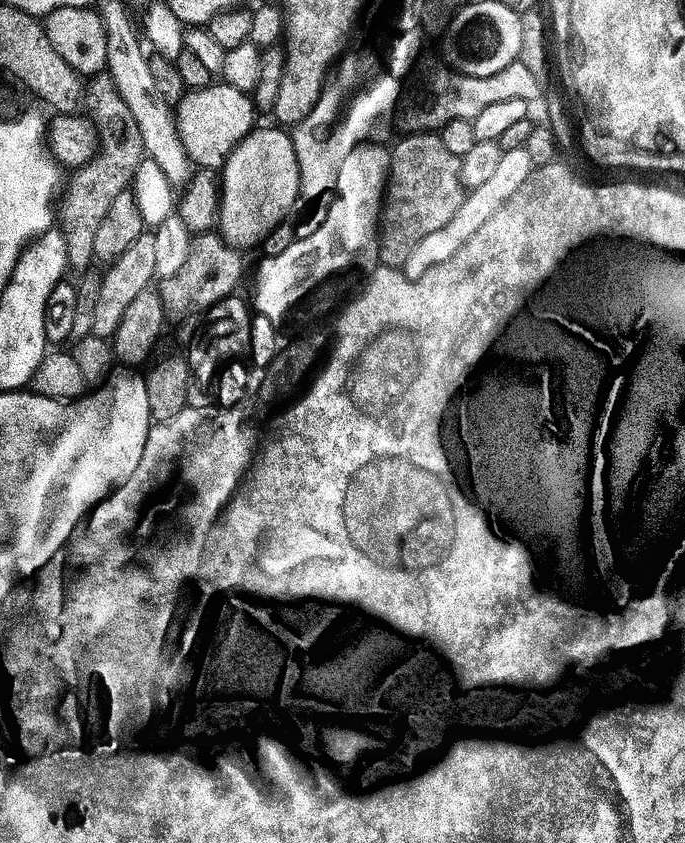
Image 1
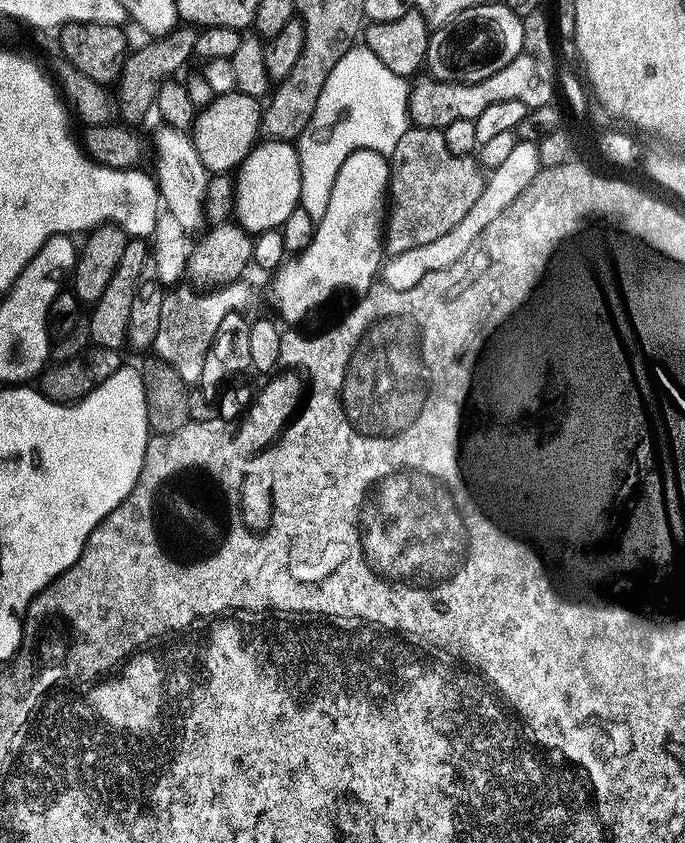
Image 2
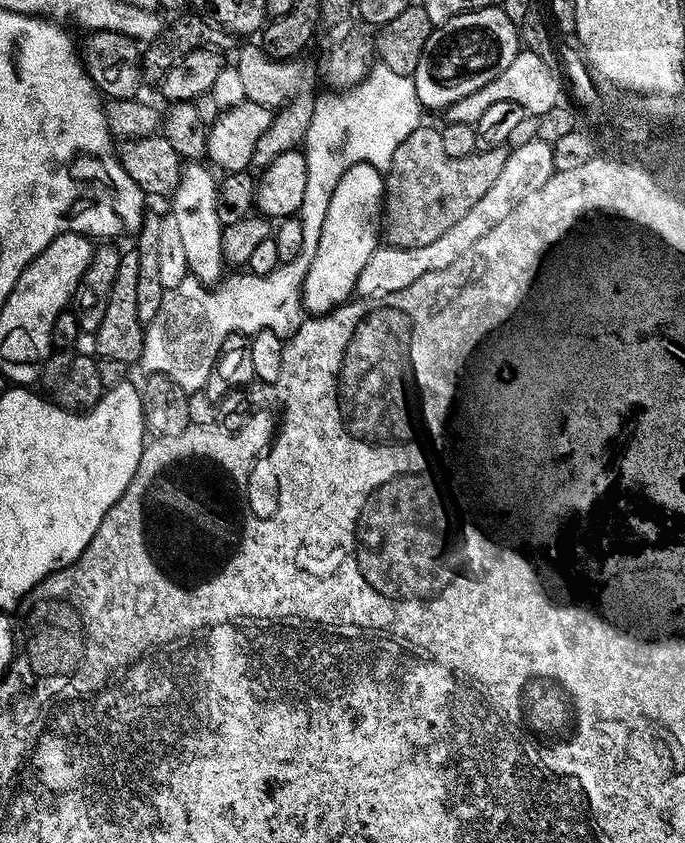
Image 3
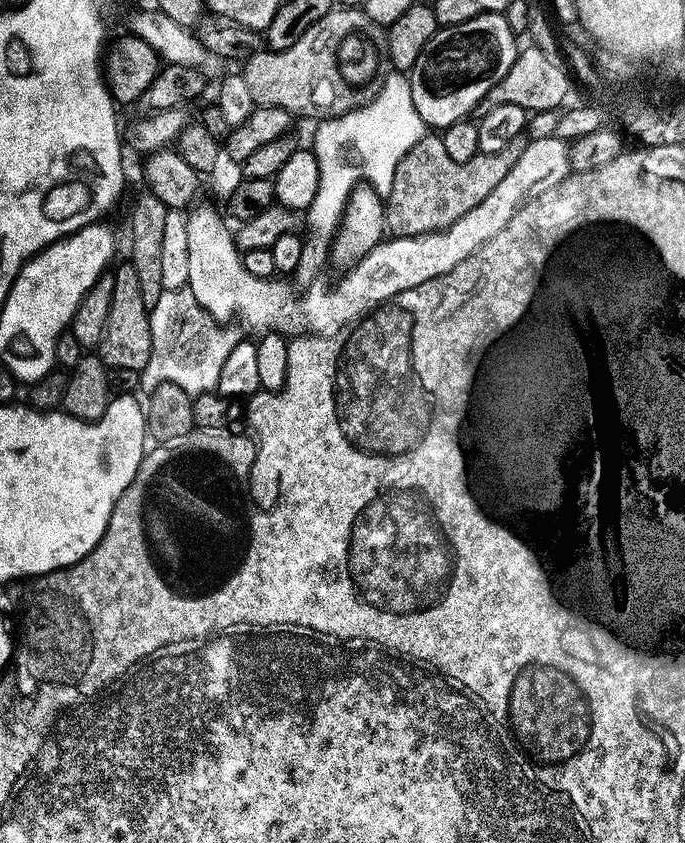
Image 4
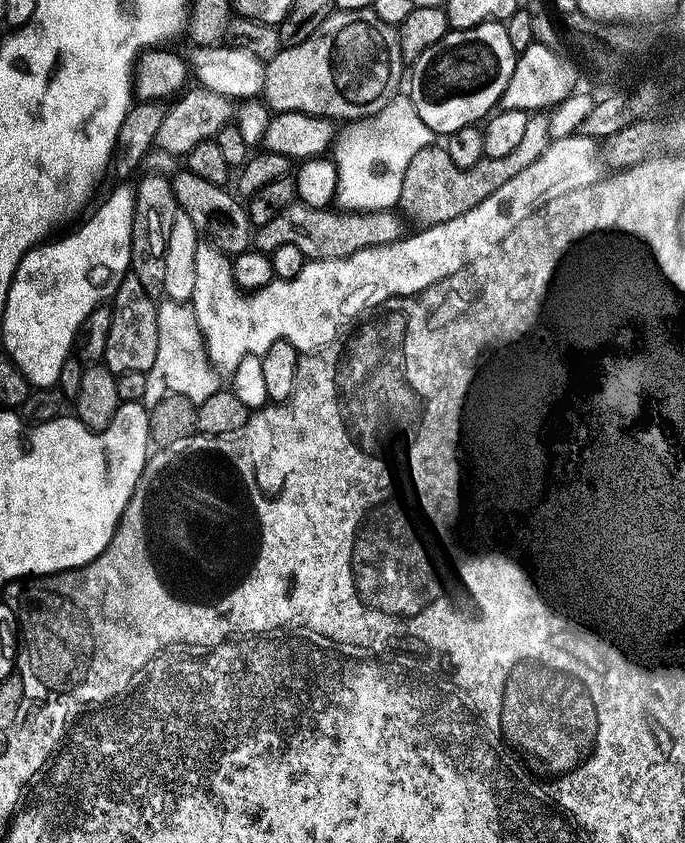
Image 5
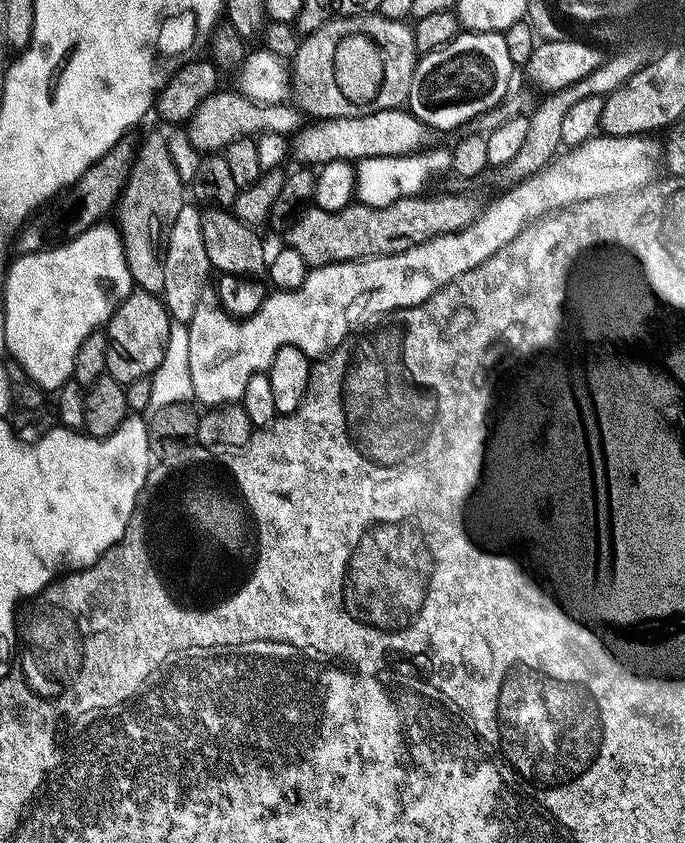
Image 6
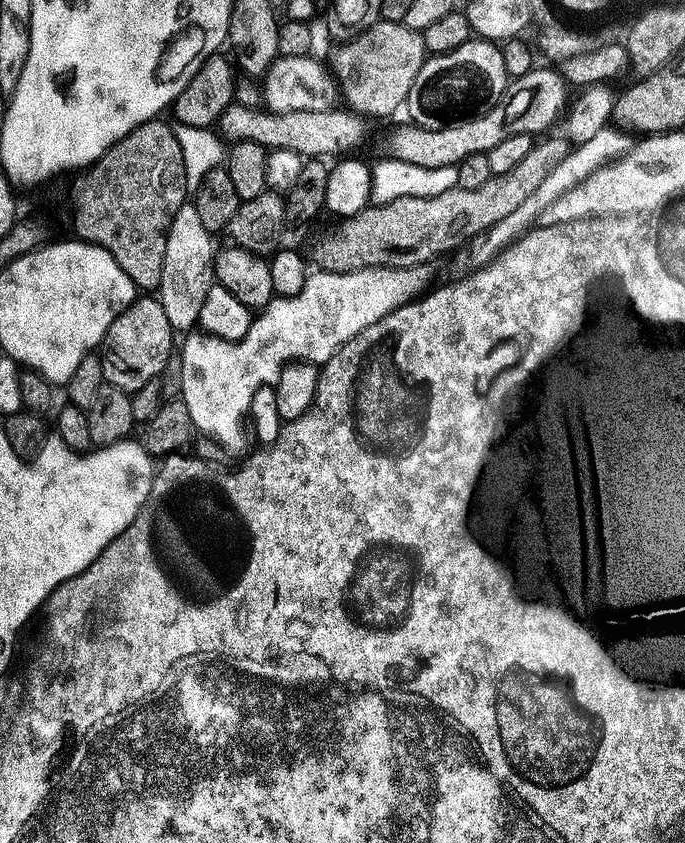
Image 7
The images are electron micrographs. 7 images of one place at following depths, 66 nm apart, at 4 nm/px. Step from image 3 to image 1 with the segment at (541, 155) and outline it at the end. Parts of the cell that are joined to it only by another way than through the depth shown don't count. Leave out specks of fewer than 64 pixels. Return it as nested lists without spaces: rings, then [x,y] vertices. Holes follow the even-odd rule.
[[[526,148],[504,154],[497,176],[476,192],[477,197],[484,204],[473,204],[473,202],[467,201],[463,204],[460,212],[458,212],[458,216],[443,231],[430,234],[428,238],[413,247],[402,267],[403,275],[407,279],[417,280],[419,276],[426,274],[434,266],[449,261],[450,258],[460,253],[462,246],[475,234],[478,234],[478,231],[482,230],[486,226],[486,222],[497,212],[499,208],[497,202],[504,203],[509,201],[521,189],[521,186],[525,184],[525,180],[532,173],[532,169],[533,164]],[[488,202],[494,203],[486,204]]]

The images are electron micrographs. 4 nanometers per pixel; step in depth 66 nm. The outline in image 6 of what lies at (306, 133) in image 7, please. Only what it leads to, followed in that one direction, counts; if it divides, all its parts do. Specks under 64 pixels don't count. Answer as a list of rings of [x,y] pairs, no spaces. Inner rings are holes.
[[[236,90],[224,93],[219,91],[210,97],[194,112],[190,118],[191,130],[188,137],[197,152],[201,154],[216,154],[225,151],[234,141],[251,139],[264,132],[278,136],[297,135],[305,125],[305,115],[291,105],[261,106],[244,97]]]

